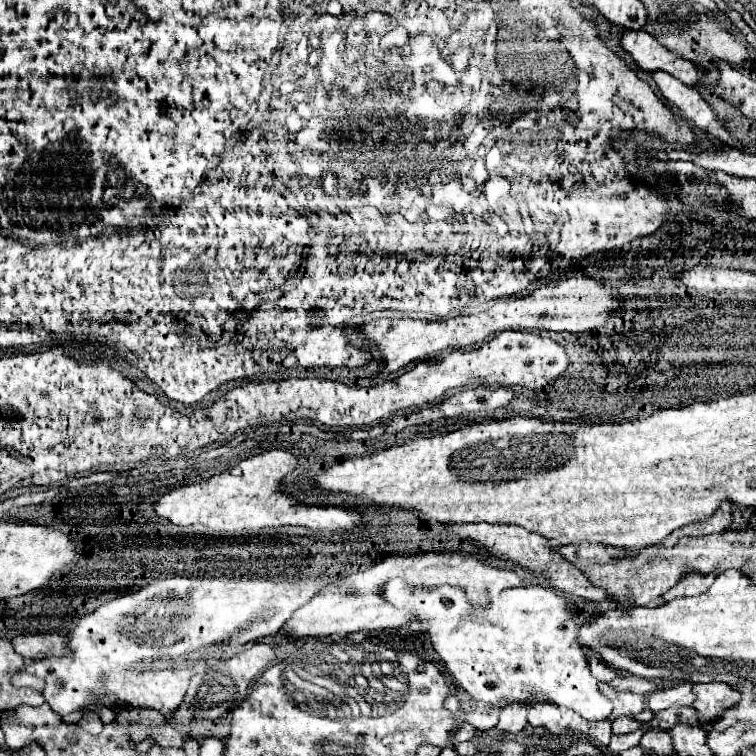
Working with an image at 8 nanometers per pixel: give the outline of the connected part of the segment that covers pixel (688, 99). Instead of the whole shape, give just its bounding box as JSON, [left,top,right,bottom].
[652,71,746,151]

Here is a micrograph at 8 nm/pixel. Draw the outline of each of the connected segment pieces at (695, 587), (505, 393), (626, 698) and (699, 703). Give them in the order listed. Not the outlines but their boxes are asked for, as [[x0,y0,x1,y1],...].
[[664,571,714,601],[484,389,514,409],[599,682,644,721],[694,683,740,721]]

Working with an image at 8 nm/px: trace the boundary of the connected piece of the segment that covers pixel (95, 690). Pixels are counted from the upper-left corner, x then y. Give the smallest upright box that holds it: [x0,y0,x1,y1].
[22,577,338,715]

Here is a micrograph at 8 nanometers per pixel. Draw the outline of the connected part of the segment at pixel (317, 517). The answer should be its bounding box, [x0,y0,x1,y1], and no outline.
[154,451,360,531]

